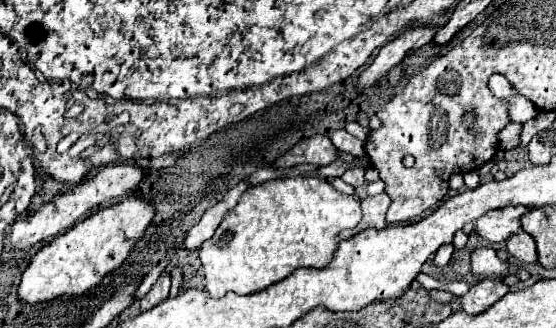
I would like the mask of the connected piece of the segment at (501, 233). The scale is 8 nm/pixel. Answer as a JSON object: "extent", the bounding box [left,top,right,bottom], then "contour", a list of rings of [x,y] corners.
{"extent":[473,207,529,243],"contour":[[[505,207],[505,209],[493,209],[485,213],[481,219],[475,221],[473,231],[491,243],[505,241],[511,233],[521,229],[521,213],[527,213],[529,209],[517,209],[517,207]]]}

